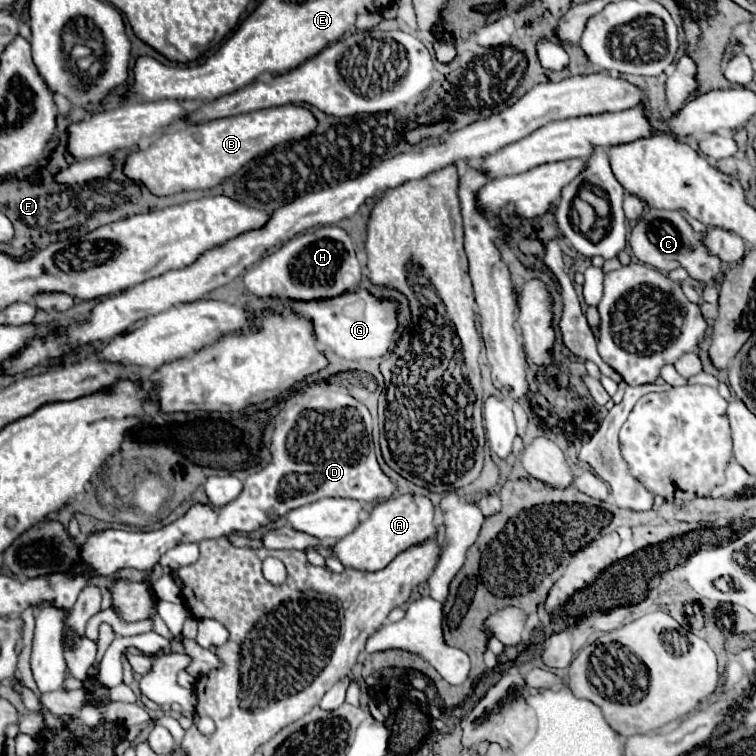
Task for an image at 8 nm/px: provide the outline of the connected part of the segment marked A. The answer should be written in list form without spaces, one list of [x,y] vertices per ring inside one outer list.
[[[397,495],[383,503],[377,503],[373,511],[357,525],[353,533],[331,545],[333,557],[337,557],[347,569],[361,571],[379,571],[389,561],[395,559],[407,547],[421,543],[429,537],[435,537],[437,531],[433,527],[433,503],[423,495]]]

